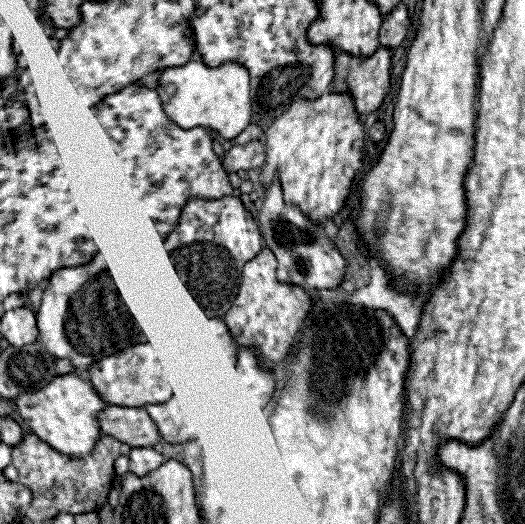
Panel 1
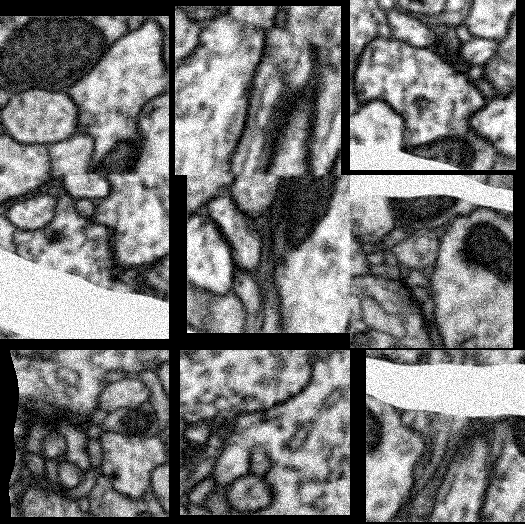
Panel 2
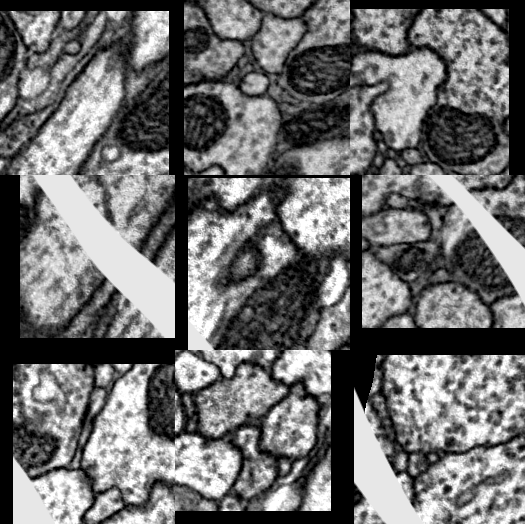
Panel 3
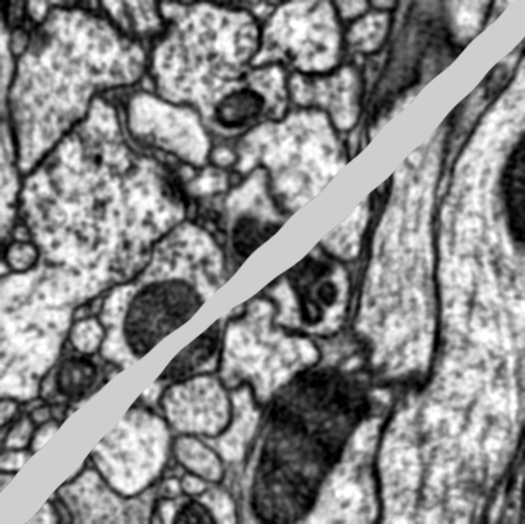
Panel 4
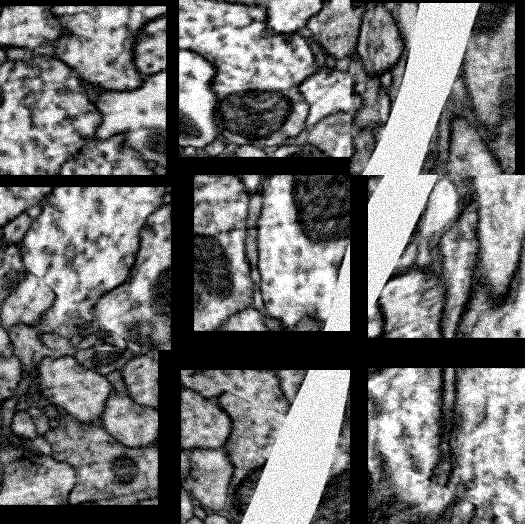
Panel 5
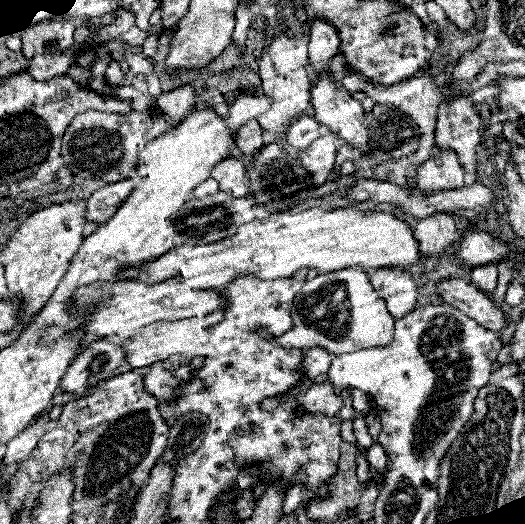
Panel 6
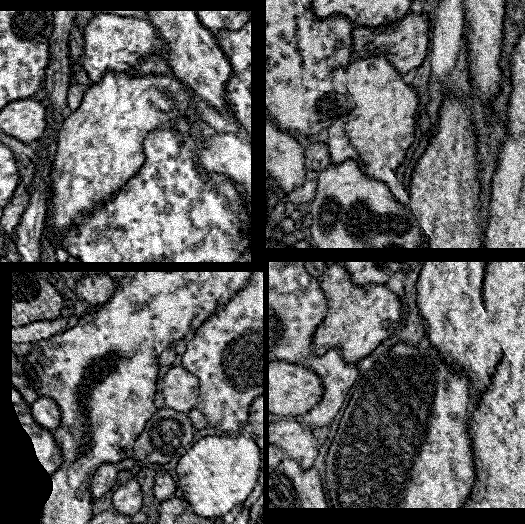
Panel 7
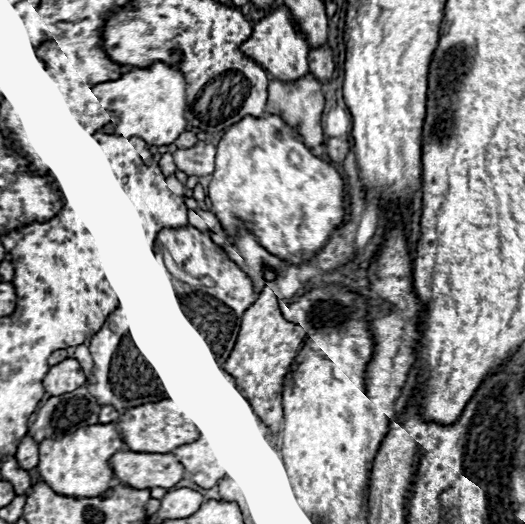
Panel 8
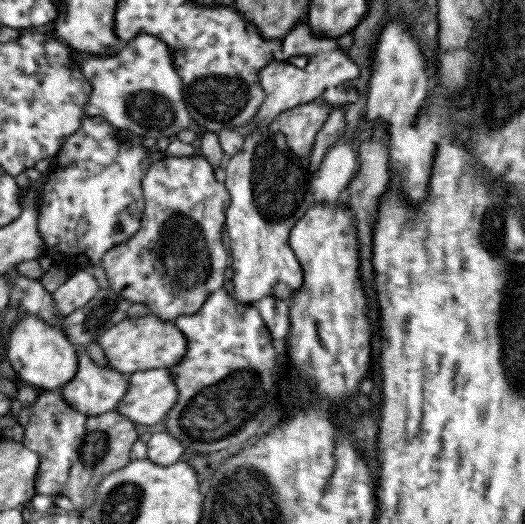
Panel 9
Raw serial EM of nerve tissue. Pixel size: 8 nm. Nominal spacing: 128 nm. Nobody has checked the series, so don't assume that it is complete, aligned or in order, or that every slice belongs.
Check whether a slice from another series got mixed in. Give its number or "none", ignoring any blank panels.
6

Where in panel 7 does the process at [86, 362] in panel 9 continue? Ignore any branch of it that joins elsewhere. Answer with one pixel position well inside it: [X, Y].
[299, 442]

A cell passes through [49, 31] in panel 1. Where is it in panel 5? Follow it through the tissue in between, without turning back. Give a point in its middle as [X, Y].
[14, 124]

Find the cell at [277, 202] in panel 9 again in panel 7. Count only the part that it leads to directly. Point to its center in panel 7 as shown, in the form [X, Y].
[368, 101]

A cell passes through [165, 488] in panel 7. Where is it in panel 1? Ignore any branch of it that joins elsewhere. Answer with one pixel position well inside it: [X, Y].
[11, 433]

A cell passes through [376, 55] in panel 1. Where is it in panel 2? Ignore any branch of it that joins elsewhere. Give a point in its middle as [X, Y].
[225, 320]

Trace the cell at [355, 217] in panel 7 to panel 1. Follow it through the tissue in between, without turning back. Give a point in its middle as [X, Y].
[303, 253]

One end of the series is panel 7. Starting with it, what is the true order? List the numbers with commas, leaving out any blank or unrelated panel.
7, 4, 1, 8, 2, 3, 5, 9

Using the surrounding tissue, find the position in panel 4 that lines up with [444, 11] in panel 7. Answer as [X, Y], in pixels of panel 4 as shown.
[400, 58]

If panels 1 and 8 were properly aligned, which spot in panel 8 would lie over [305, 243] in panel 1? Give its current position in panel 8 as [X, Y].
[288, 257]

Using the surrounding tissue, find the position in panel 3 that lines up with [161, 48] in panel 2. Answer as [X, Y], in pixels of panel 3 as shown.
[95, 492]

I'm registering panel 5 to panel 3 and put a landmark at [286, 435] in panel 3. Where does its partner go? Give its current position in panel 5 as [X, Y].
[381, 40]

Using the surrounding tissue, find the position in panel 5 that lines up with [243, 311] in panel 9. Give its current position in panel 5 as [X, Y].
[256, 383]

